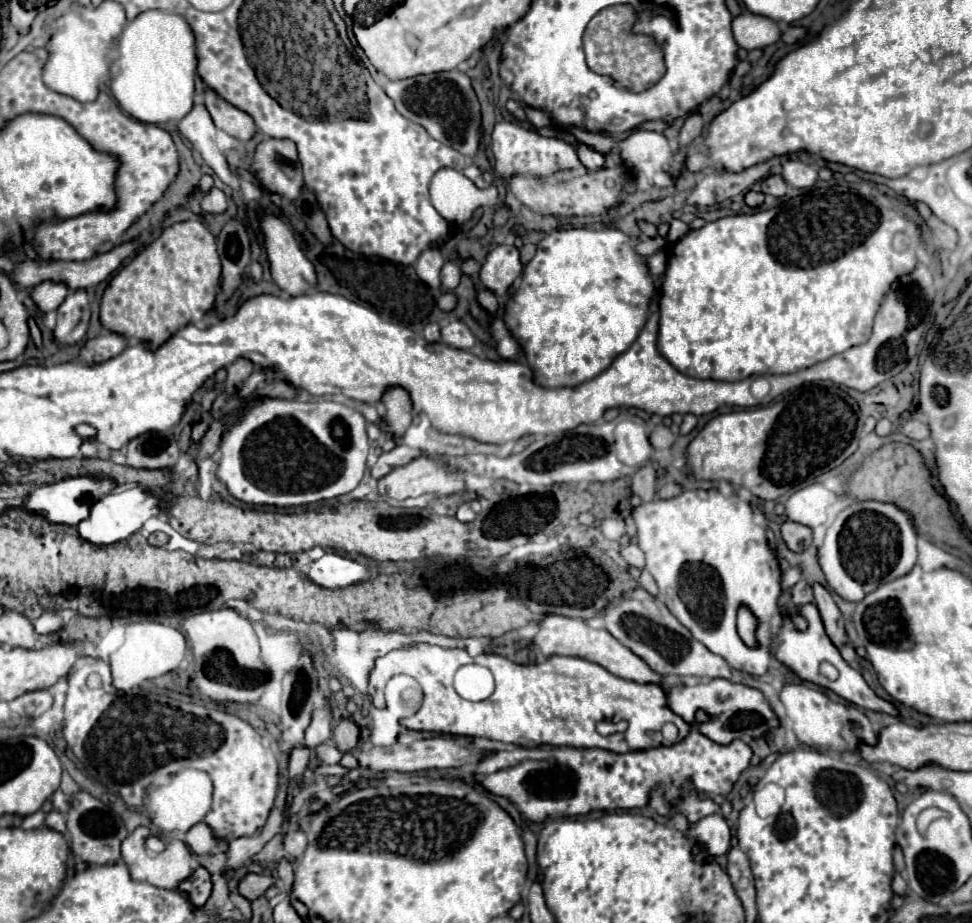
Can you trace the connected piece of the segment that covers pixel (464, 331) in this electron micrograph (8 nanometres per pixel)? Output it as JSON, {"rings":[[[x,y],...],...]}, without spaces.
{"rings":[[[457,320],[457,322],[451,322],[447,326],[441,328],[441,340],[451,346],[451,348],[459,348],[459,350],[471,350],[475,346],[475,336],[473,332],[467,328],[465,322]]]}

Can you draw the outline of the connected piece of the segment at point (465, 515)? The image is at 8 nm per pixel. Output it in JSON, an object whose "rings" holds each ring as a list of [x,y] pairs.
{"rings":[[[469,500],[469,502],[463,502],[459,508],[457,508],[457,518],[461,522],[471,522],[475,520],[475,516],[479,514],[479,500]]]}

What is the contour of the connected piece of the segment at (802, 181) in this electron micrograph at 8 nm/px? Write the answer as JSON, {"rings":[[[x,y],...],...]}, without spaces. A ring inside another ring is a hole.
{"rings":[[[789,158],[783,164],[783,178],[795,188],[811,188],[817,182],[817,170],[797,158]]]}

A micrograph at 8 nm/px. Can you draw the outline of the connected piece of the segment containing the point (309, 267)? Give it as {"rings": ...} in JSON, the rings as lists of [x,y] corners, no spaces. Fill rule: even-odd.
{"rings":[[[259,212],[261,216],[261,228],[265,234],[265,248],[269,254],[269,262],[271,262],[271,274],[275,284],[287,294],[287,296],[301,296],[305,292],[315,290],[317,284],[317,272],[315,266],[307,260],[307,256],[303,254],[303,250],[299,248],[293,232],[289,230],[289,226],[283,220],[277,220],[275,216],[267,214],[267,212]]]}

